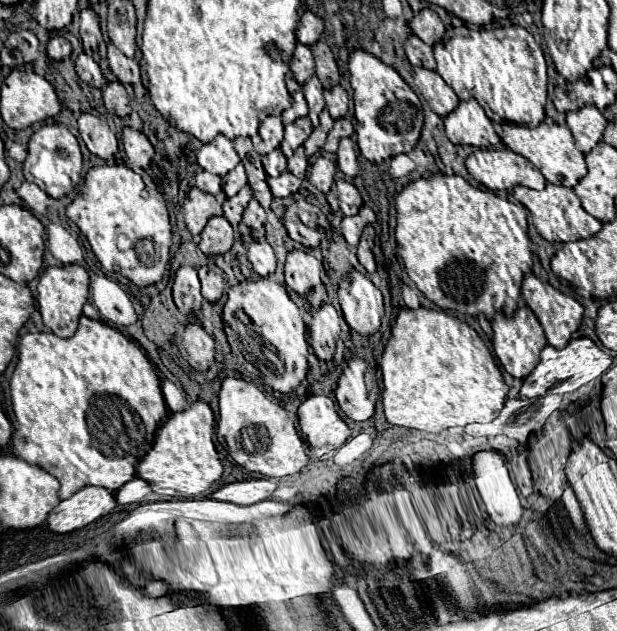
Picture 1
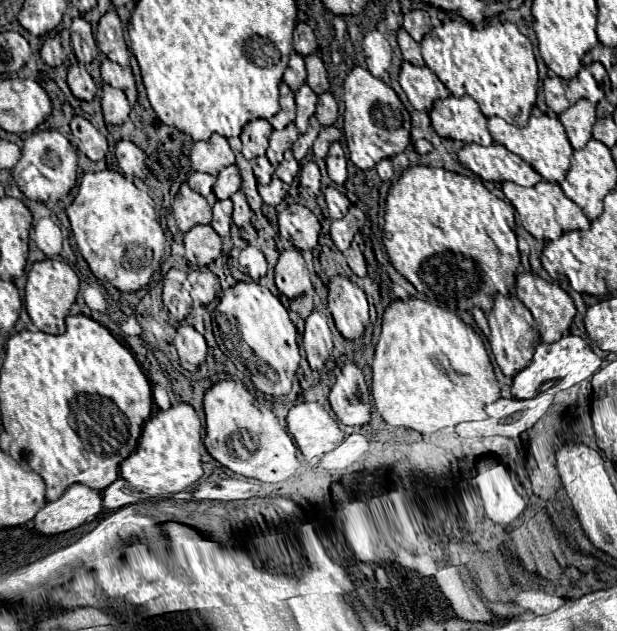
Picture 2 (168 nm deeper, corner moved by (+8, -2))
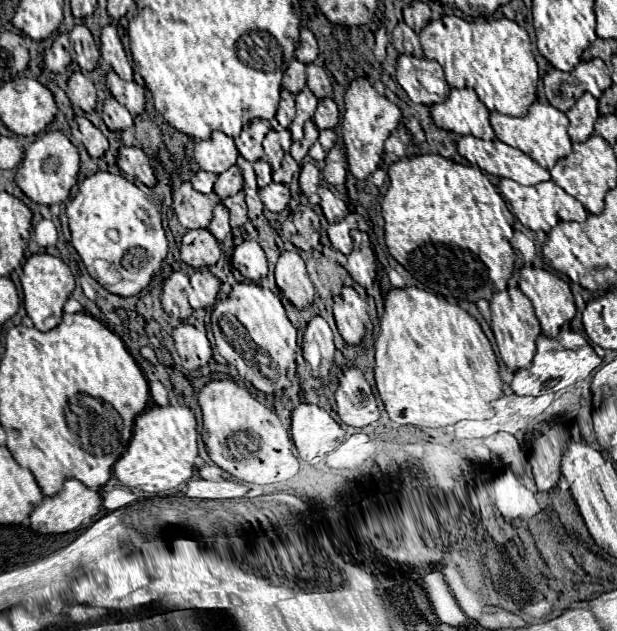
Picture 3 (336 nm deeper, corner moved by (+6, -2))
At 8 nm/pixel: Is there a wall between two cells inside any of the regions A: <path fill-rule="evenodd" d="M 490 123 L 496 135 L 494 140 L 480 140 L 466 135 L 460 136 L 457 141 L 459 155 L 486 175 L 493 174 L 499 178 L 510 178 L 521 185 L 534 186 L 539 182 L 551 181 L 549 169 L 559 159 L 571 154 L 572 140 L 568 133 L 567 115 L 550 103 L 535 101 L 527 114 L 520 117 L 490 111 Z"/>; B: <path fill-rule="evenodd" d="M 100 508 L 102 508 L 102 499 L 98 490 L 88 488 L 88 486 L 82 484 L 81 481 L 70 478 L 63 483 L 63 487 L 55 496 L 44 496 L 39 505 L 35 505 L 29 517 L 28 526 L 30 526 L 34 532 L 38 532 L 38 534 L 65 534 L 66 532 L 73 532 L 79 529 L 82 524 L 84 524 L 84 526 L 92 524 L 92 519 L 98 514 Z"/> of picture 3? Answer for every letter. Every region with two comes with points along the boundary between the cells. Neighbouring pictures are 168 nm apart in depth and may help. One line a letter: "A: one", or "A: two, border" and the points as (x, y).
A: two, border (496, 136), (508, 145), (524, 151), (548, 170)
B: one

